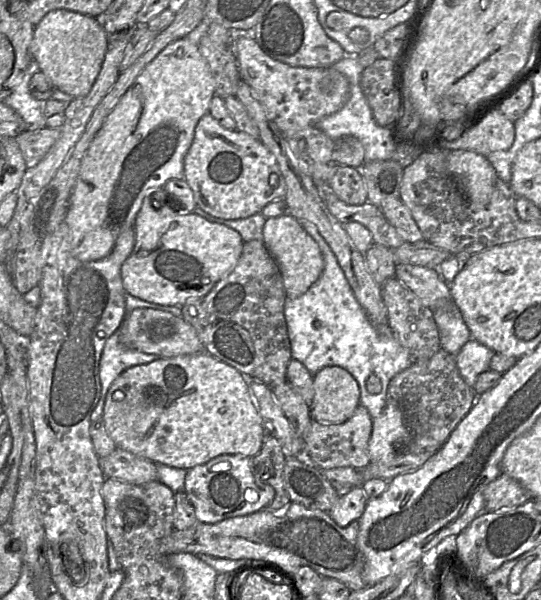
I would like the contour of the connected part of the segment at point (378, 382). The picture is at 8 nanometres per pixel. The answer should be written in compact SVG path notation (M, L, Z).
M301 221L301 224L317 243L324 260L324 269L320 278L306 293L286 300L284 316L292 359L299 361L313 375L329 366L348 371L359 384L360 404L374 419L387 404L390 381L412 364L412 356L398 342L389 326L385 326L385 331L376 330L356 300L334 253L316 226L307 221Z

